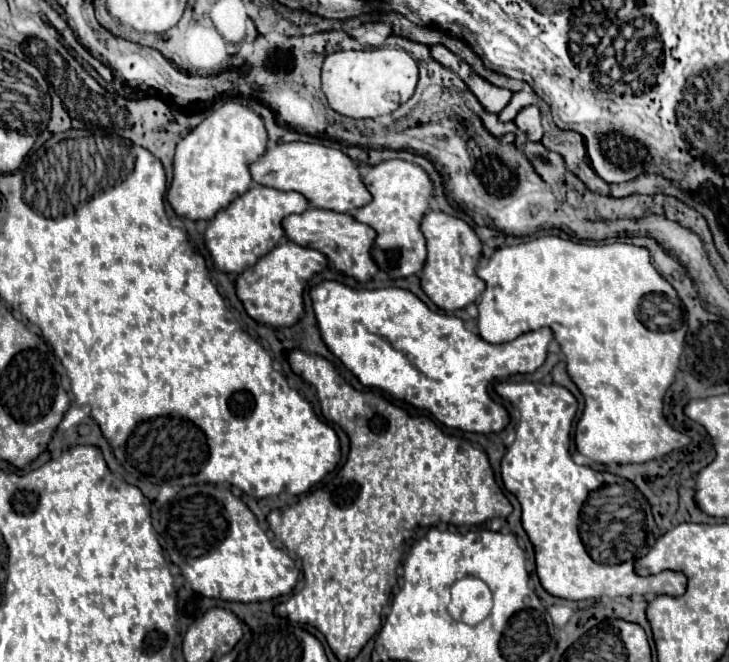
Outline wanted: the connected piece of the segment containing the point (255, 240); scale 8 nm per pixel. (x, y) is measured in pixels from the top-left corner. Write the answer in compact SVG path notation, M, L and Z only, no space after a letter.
M253 185L229 207L221 209L205 229L205 245L215 267L225 273L241 273L251 267L255 259L267 255L267 251L271 251L285 239L281 219L291 213L303 213L307 205L307 199L299 193L283 193L273 187Z

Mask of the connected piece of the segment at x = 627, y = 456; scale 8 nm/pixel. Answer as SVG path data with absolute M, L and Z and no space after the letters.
M547 235L497 249L489 263L479 269L479 275L487 281L477 303L477 329L481 339L487 343L505 343L521 335L521 331L551 327L565 355L567 373L585 399L581 421L575 427L575 447L579 453L603 465L645 463L673 449L681 449L691 441L687 435L671 429L663 419L663 395L675 379L683 353L685 315L673 287L651 265L647 249L623 243L586 244Z

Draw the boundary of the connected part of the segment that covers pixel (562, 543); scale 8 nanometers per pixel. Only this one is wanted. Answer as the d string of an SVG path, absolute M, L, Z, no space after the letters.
M526 380L500 381L495 383L495 391L521 413L517 437L501 459L501 479L507 491L521 503L521 525L535 547L537 575L543 589L553 597L571 601L645 593L681 597L687 585L683 573L663 571L661 575L639 577L635 575L634 560L619 563L619 567L599 567L599 563L591 563L591 555L585 545L579 543L579 507L583 505L583 499L599 487L599 479L591 467L575 465L569 455L569 433L577 413L577 399L561 385Z

